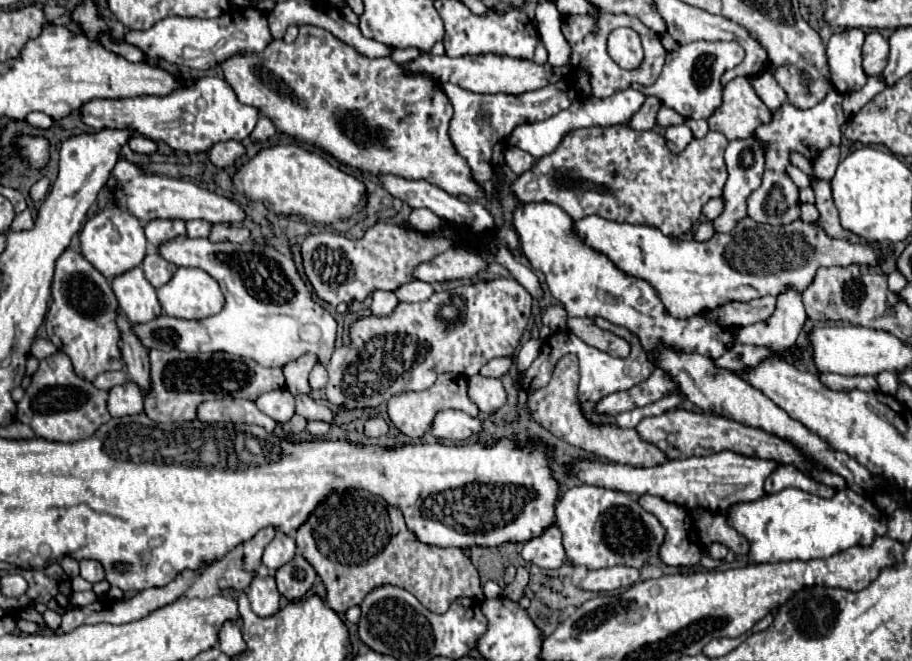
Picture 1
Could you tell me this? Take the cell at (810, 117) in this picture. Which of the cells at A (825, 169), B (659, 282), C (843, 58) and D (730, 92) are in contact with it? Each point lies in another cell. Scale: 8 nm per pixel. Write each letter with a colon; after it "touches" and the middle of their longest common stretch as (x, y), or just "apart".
A: touches (825, 149)
B: touches (769, 222)
C: touches (838, 91)
D: touches (763, 123)

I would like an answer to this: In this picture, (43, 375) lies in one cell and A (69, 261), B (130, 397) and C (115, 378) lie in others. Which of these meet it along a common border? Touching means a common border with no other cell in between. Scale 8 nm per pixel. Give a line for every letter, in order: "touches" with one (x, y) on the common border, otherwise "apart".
A: touches (73, 367)
B: touches (106, 405)
C: touches (97, 387)

